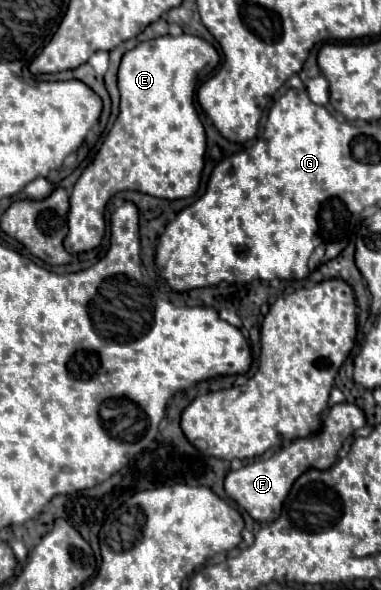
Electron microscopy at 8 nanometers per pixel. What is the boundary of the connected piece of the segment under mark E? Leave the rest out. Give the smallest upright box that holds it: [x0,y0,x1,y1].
[63,33,219,253]

